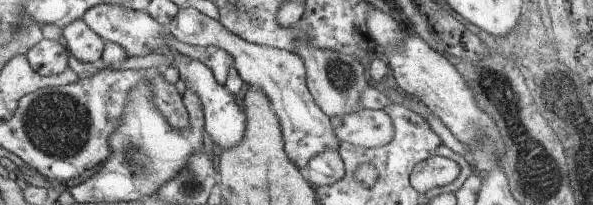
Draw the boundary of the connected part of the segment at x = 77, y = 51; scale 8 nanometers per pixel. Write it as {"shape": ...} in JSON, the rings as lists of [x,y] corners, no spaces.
{"shape":[[[76,19],[62,29],[62,42],[70,55],[83,62],[99,64],[104,39],[99,37],[83,19]]]}

